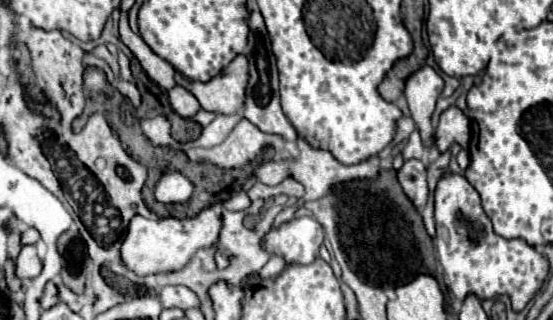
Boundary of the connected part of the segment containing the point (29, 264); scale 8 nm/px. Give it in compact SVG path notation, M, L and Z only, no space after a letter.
M26 245L20 249L20 255L16 257L16 277L18 279L32 279L42 271L42 263L36 255L34 245Z

